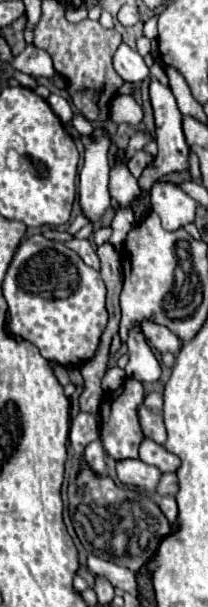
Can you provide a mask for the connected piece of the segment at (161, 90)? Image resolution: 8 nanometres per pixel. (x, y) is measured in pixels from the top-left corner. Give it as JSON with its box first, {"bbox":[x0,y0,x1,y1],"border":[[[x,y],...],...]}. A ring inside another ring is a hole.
{"bbox":[138,78,190,190],"border":[[[152,78],[152,82],[150,82],[150,100],[152,100],[154,118],[156,118],[158,156],[154,158],[154,164],[148,166],[148,168],[142,172],[140,180],[138,180],[138,184],[140,184],[142,190],[150,190],[150,186],[152,186],[158,178],[162,178],[162,176],[166,176],[166,174],[170,174],[170,172],[188,170],[188,152],[190,152],[190,150],[188,150],[188,144],[186,144],[186,140],[184,140],[184,132],[182,132],[182,114],[180,114],[180,110],[178,110],[178,104],[176,104],[176,98],[174,98],[172,90],[170,90],[166,84],[162,84],[160,80]]]}

